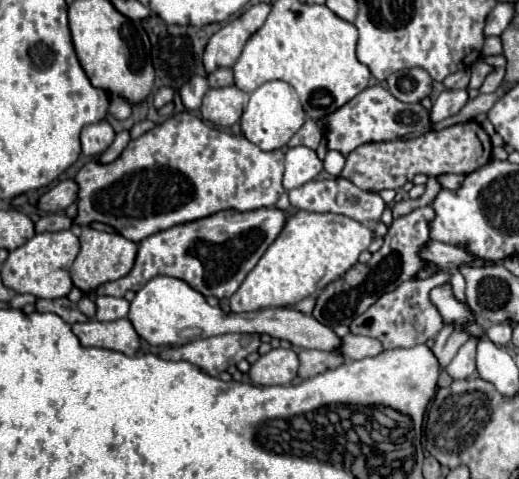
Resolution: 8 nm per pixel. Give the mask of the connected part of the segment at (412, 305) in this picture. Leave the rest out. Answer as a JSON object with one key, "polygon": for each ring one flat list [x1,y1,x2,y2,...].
{"polygon":[[441,271,429,279,417,281,405,281,401,283,401,287,397,287,391,293,385,293,373,307,369,307,363,315,359,315,357,319,353,319,351,323,351,333,359,333,359,335,367,335,367,337,375,337,383,343,385,349,397,349,397,347,415,347,419,343,425,343,427,339,433,339,441,327,441,315,439,311,433,307,433,303,429,301,429,291,445,281,449,281,449,273]]}

